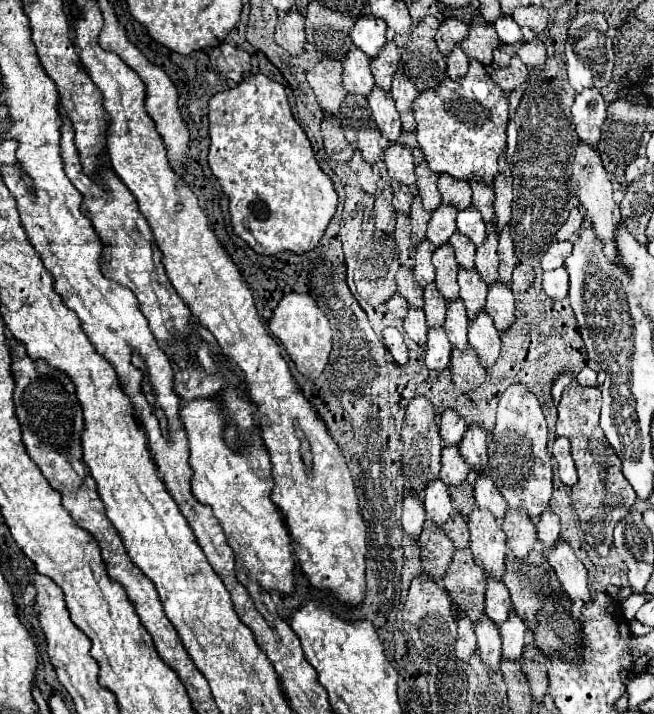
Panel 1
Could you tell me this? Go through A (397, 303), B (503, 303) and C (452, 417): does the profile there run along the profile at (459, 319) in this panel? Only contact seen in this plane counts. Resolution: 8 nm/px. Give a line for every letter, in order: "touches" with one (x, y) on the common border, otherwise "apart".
A: apart
B: apart
C: apart

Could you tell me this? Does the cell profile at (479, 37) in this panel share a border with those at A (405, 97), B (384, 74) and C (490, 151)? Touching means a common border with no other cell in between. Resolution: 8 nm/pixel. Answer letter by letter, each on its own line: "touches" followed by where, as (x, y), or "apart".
A: apart
B: apart
C: touches (480, 63)

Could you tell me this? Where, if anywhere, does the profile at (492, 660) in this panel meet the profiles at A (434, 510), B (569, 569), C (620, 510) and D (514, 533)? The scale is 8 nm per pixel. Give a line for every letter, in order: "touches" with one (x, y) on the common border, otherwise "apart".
A: apart
B: apart
C: apart
D: apart

